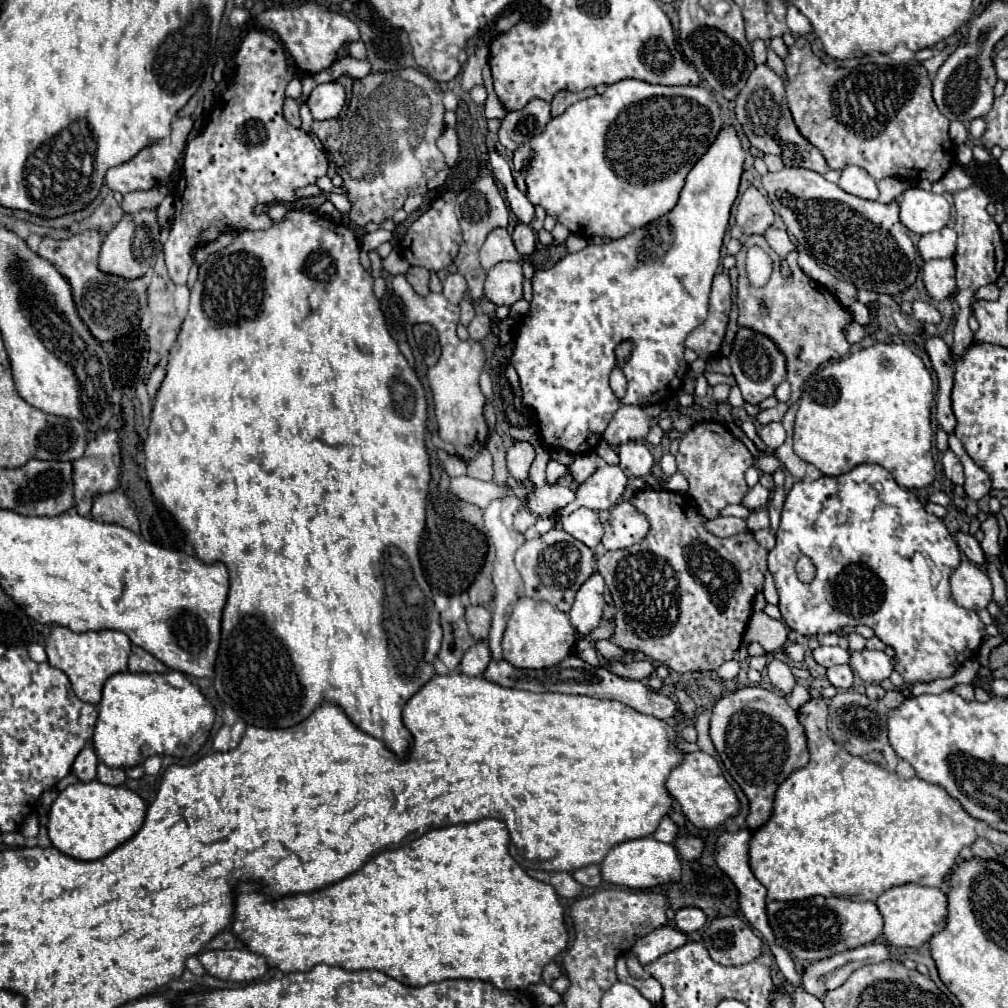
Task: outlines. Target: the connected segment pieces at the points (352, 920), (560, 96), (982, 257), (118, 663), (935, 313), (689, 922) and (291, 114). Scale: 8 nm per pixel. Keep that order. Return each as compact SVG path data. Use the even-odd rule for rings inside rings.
M480 819L476 823L464 823L464 825L452 825L442 829L432 829L424 833L422 837L414 839L412 843L396 849L396 851L382 851L378 857L370 859L362 869L348 875L346 879L328 885L316 893L308 895L288 895L280 899L270 899L256 883L240 883L236 889L236 911L234 911L234 923L232 931L240 937L240 941L254 953L266 957L268 965L276 965L282 973L294 973L294 971L310 971L318 963L342 967L348 971L358 969L376 969L384 971L394 979L402 979L404 985L422 987L428 983L438 983L442 979L480 979L480 981L492 981L498 989L526 989L530 985L536 985L542 981L542 969L566 949L568 945L568 929L564 923L564 907L556 895L556 889L548 883L542 883L534 877L530 877L510 855L508 851L510 835L504 825L504 821L498 819Z
M592 87L584 89L584 91L578 91L578 93L572 93L572 91L560 91L554 95L552 99L552 115L558 117L560 113L564 113L564 109L568 109L568 105L580 101L580 99L586 99L586 97L594 97L596 91Z
M966 187L966 189L958 189L952 193L954 197L954 205L956 205L956 233L958 233L958 247L956 247L956 255L954 255L954 263L956 263L956 285L958 285L958 293L956 293L956 301L960 307L955 321L953 330L954 345L952 351L956 357L960 357L964 353L964 349L970 345L974 333L970 331L969 318L972 315L972 301L974 301L974 291L978 287L984 287L988 283L996 283L996 279L1002 275L1004 271L1004 263L1006 263L1006 249L1004 249L1004 241L1000 235L1000 227L994 221L992 215L988 215L986 207L988 207L988 195L978 187Z
M54 627L50 637L46 639L48 663L60 671L64 671L72 683L72 689L80 701L98 705L102 697L104 681L110 675L122 673L128 669L128 657L131 654L132 643L122 631L84 631L74 633L66 627Z
M914 301L912 303L912 317L918 319L918 321L928 321L928 323L932 321L932 323L936 323L936 321L940 321L940 311L934 309L932 305L924 303L924 301Z
M684 907L676 911L676 927L682 933L692 933L696 929L700 929L706 923L706 913L698 907Z
M286 99L284 101L284 119L290 121L290 123L298 123L300 121L300 115L298 115L298 103L294 99Z

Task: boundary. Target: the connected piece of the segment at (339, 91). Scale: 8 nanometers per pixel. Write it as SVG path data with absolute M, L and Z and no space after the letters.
M340 83L316 85L308 97L308 107L316 121L338 117L344 103L346 103L346 93Z

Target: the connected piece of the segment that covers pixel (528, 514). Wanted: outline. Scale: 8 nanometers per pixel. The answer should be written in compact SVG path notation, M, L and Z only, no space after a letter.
M522 507L522 509L518 509L516 515L514 515L514 527L516 527L520 533L524 533L530 525L536 523L536 519L538 519L538 517L536 517L532 511L528 511L526 507Z

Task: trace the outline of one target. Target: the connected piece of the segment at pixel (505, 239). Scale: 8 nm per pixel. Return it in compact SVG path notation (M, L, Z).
M502 227L494 229L486 237L486 241L484 241L482 249L480 249L480 263L482 263L484 271L488 271L496 263L520 261L520 259L522 259L522 255L516 251L510 233L506 229L502 229Z

